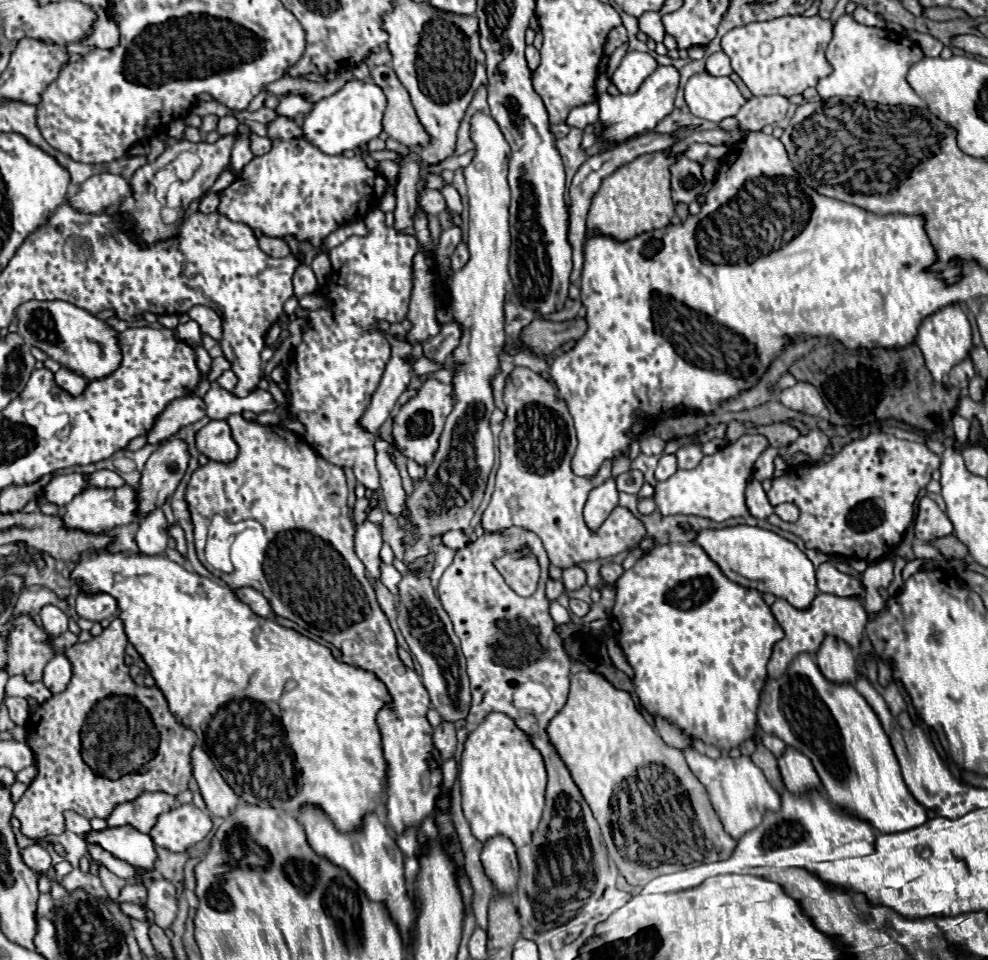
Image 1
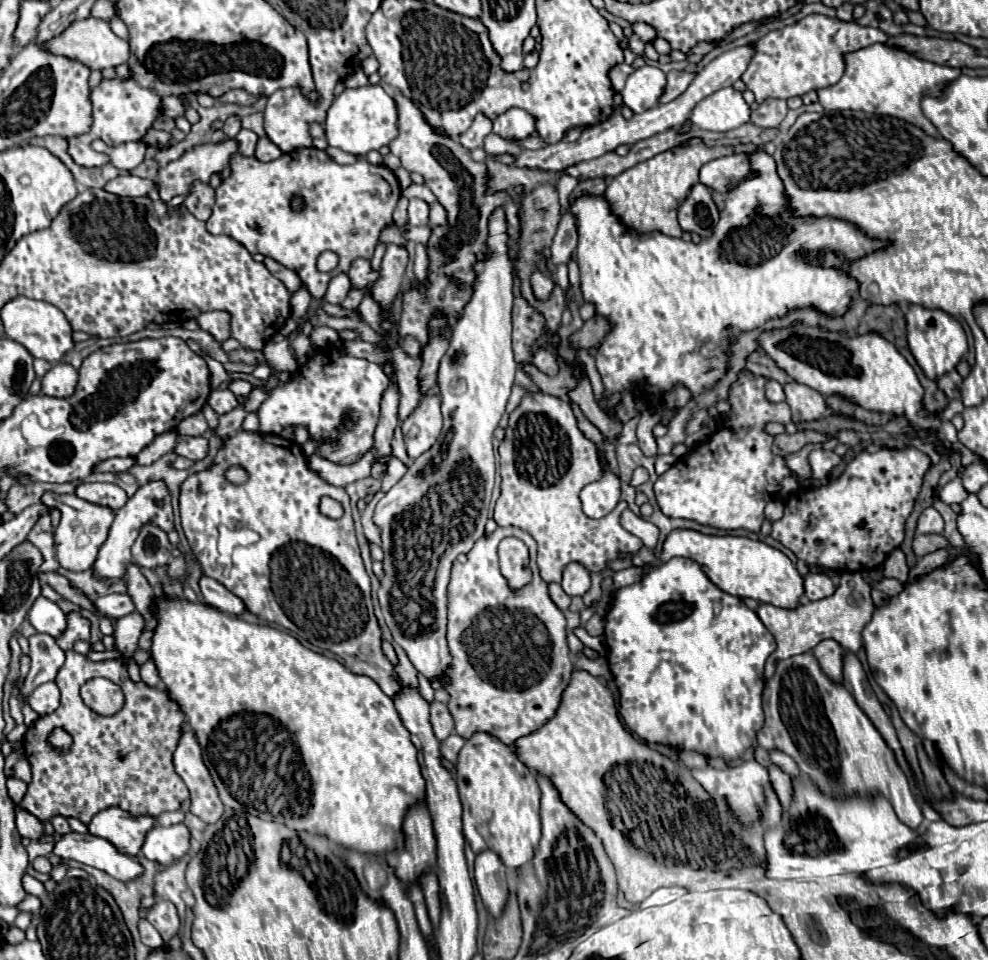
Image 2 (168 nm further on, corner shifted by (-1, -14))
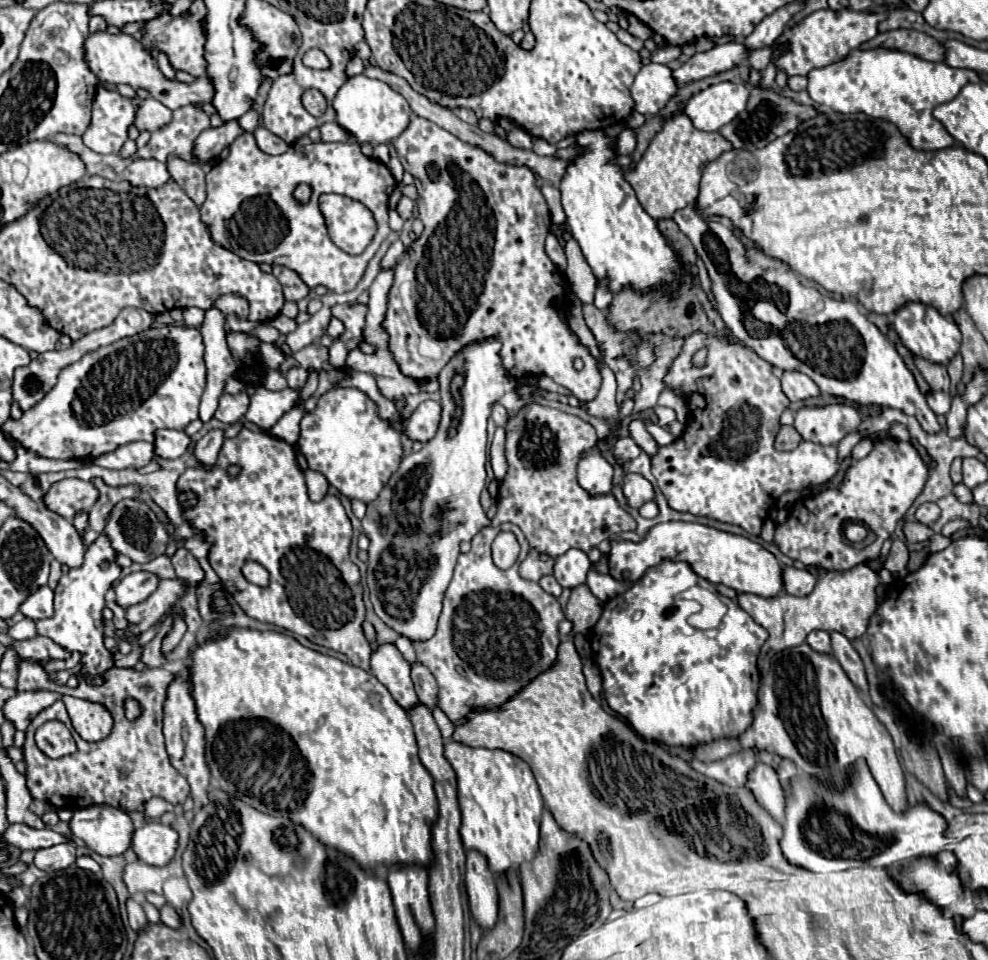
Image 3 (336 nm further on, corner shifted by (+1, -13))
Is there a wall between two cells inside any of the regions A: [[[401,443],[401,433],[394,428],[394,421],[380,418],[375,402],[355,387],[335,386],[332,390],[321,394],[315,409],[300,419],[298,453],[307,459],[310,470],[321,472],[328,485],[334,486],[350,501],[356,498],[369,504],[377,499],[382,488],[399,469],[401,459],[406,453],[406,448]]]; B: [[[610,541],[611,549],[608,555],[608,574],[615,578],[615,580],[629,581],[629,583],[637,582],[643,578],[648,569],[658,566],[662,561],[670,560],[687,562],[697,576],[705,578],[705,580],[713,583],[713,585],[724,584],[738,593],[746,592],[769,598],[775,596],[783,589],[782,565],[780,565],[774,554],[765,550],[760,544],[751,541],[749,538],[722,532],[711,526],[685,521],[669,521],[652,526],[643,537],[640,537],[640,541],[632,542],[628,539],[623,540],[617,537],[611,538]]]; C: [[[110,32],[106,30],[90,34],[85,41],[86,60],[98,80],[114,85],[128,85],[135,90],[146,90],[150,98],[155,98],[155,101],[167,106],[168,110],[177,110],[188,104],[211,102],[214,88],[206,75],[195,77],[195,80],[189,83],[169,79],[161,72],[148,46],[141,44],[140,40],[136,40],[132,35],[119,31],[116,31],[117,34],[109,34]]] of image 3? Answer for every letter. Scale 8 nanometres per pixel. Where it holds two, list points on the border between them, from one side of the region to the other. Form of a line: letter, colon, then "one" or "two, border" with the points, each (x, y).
A: one
B: one
C: one

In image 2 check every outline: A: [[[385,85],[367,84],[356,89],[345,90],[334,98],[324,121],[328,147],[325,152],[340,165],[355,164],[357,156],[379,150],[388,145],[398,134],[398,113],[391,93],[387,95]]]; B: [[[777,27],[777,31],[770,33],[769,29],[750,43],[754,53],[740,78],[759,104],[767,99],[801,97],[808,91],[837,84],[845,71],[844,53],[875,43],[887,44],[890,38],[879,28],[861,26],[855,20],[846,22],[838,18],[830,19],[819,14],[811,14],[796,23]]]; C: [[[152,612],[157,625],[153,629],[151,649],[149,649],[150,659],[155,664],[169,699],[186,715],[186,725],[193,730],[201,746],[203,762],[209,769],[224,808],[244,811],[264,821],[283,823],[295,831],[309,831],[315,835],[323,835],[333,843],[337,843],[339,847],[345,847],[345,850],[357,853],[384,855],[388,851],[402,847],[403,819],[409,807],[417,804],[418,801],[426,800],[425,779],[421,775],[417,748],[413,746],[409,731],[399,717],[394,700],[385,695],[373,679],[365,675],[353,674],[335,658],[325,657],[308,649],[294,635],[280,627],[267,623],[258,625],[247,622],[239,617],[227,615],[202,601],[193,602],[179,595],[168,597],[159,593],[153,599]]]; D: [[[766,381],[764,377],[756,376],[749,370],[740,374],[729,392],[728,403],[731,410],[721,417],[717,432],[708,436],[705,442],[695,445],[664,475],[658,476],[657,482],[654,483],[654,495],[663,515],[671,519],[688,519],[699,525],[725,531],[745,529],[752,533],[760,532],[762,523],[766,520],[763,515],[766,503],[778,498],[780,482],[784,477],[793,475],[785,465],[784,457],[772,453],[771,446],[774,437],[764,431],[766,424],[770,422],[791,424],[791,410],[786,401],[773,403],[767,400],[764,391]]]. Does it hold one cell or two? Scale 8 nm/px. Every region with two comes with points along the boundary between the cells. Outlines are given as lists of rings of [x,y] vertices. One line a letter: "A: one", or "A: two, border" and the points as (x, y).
A: two, border (329, 145), (338, 147), (348, 153), (351, 152), (356, 156)
B: one
C: one
D: one

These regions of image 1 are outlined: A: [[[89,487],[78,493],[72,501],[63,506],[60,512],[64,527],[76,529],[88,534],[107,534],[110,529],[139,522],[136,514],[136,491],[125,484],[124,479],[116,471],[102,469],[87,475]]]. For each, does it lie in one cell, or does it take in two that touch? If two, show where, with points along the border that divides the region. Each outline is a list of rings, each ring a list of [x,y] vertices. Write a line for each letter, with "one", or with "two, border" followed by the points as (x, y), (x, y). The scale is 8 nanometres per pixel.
A: two, border (124, 483), (116, 488), (89, 486)

